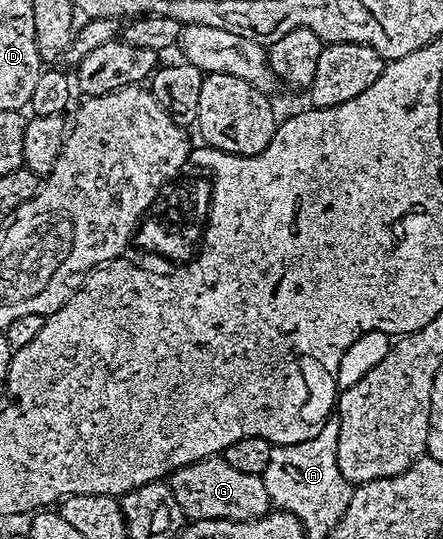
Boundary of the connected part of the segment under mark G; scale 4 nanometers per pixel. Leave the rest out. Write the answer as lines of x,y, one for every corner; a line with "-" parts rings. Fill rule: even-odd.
220,454
207,456
204,460
177,467
171,473
170,484
181,497
184,496
201,512
201,517
212,522
251,522
263,520
274,508
272,493
264,484
263,475
242,470
238,463

